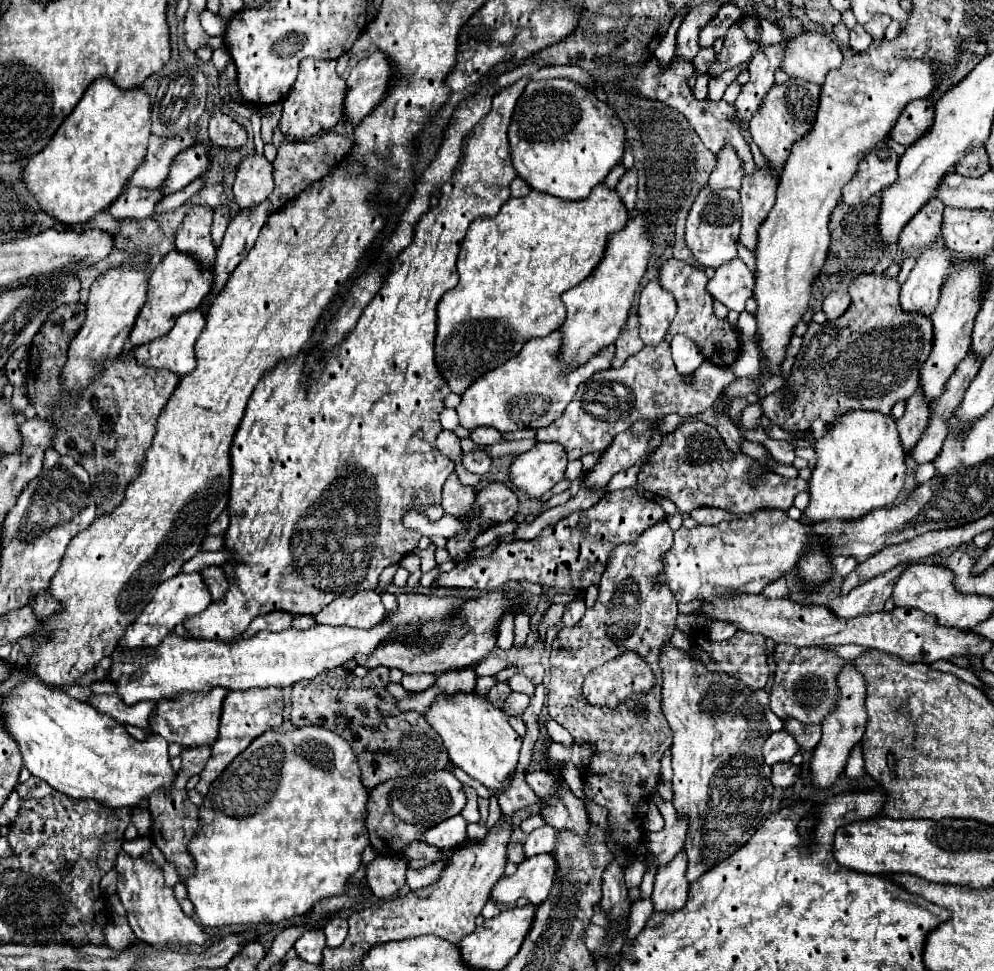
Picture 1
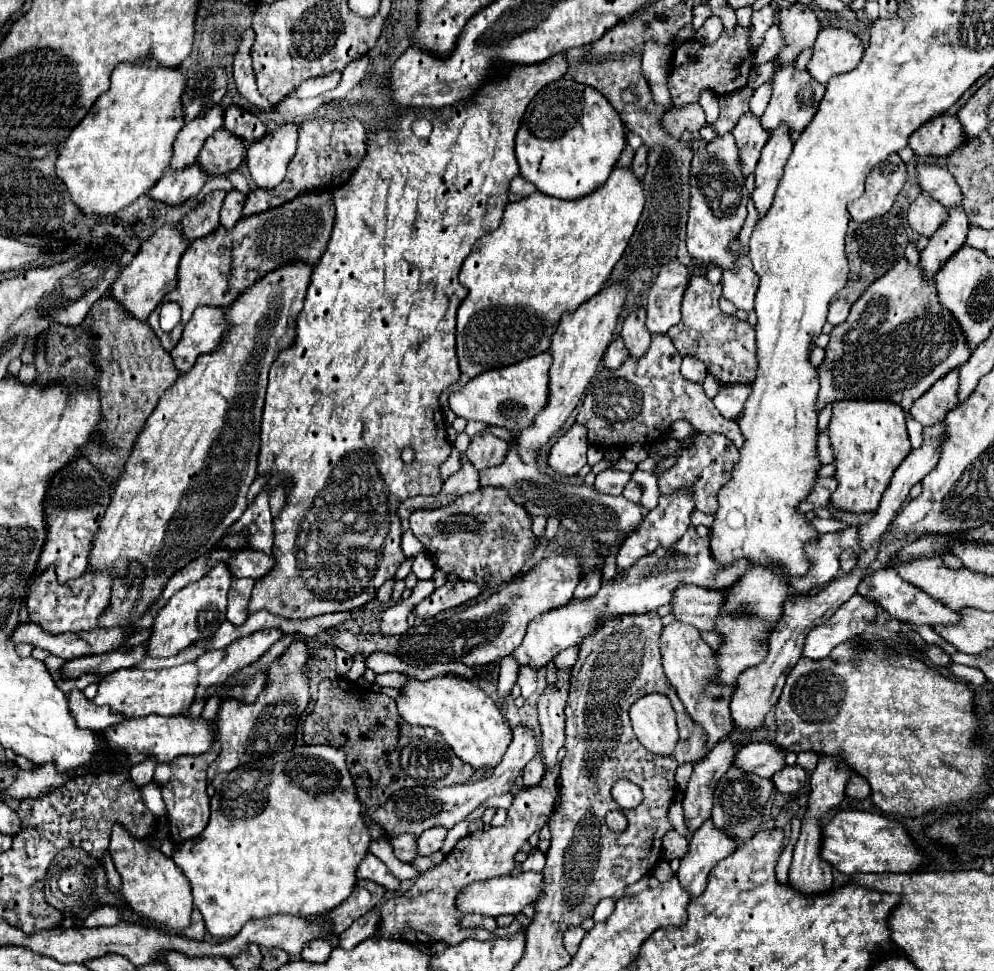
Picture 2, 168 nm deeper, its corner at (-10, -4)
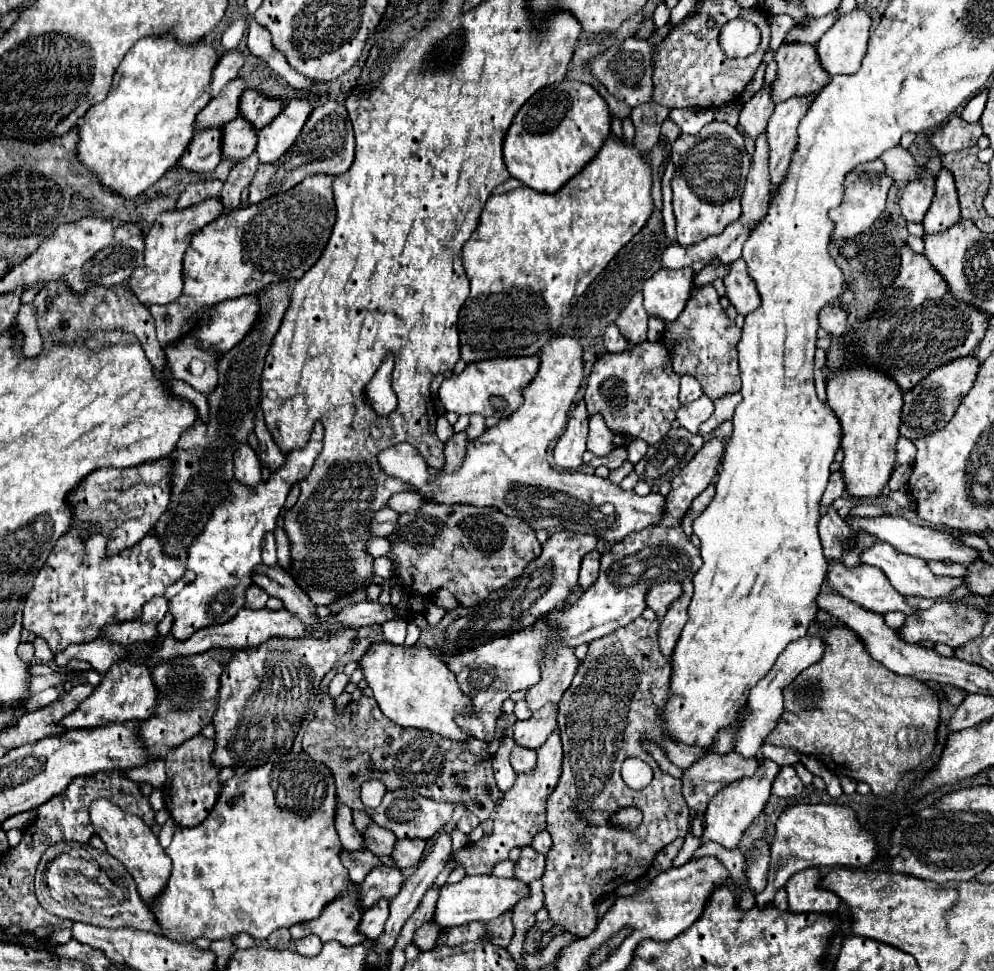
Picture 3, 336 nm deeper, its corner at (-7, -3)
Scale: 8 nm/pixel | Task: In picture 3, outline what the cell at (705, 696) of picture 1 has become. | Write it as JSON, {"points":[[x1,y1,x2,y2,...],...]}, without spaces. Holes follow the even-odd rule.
{"points":[[682,581,684,595,676,599,676,603,670,605,668,613,660,621,658,629,658,641,660,641,660,651,662,655,672,661,672,653,676,649,676,641,680,639,680,633,688,621,688,605,692,597,692,581]]}

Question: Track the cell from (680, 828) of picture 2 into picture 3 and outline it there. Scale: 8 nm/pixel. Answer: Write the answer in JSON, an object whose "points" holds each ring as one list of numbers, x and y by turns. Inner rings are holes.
{"points":[[688,833,684,838,684,844,678,855,674,857,674,867,680,867,680,865,684,865,688,862,694,852,701,846,701,839,698,837,694,837,691,833]]}

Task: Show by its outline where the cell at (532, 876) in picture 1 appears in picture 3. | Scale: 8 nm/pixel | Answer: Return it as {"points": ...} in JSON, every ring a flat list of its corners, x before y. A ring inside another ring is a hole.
{"points":[[484,875,484,877,464,877,460,883,444,885,440,889,440,897,434,911,434,921,440,927,454,927,454,925,466,925,472,921,488,923,502,913,510,911,518,901,530,897,530,887,526,883,520,883,518,879,502,879,496,875]]}

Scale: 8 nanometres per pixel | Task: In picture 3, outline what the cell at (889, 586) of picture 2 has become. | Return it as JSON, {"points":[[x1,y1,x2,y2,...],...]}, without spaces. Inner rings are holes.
{"points":[[836,561,836,563,830,563,828,565,828,585,834,587,842,597,850,599,852,603,864,607,864,609,870,609,870,611,876,611,876,613,888,613,888,611,900,611,904,615,916,615,918,609,910,607,906,603,906,597,900,595,886,579,884,571,872,567,872,565,858,565,858,567,844,567,842,561]]}

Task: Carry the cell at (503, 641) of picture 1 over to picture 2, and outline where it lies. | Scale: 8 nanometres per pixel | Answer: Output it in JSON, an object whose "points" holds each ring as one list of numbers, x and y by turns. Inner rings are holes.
{"points":[[507,656,499,662,499,684,497,684,497,692,499,692,499,698,505,700,509,694,511,694,511,688,515,686,517,682,517,662,513,656]]}

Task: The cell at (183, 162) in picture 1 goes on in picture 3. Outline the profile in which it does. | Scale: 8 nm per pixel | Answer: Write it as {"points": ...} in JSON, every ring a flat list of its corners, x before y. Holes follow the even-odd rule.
{"points":[[236,117,222,127,222,157,242,161,256,149,256,131,252,125]]}

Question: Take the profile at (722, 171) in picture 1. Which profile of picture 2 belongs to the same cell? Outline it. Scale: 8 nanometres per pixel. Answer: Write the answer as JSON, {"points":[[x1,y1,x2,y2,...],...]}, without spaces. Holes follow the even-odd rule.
{"points":[[747,112,747,116,739,118,739,122,733,130,733,136,735,136,737,148,739,148,739,156,743,160,743,174,747,176,755,170,761,148,765,146,767,138,769,138,769,132,761,126,761,120,755,114]]}

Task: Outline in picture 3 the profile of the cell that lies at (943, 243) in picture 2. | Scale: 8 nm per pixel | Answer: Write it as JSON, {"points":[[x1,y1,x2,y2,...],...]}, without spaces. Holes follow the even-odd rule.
{"points":[[940,169,936,179,936,193,932,199,932,207,928,209,928,215,924,217,924,229,926,233,942,233,956,225,960,221,960,209,958,209,958,197,956,187,950,171]]}

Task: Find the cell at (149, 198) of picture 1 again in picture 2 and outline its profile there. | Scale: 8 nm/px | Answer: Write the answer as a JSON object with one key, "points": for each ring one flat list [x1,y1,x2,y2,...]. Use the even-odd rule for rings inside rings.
{"points":[[191,164,183,170,165,170,163,178,147,194,153,200,177,206,189,198,195,198,203,184,207,182,207,178,209,178,207,172,203,172,199,164]]}

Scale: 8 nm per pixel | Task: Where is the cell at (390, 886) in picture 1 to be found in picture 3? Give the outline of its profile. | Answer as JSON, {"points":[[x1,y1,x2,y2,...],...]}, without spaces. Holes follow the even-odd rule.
{"points":[[342,851,342,863,348,869,352,883,360,883,374,867,382,865,372,851]]}

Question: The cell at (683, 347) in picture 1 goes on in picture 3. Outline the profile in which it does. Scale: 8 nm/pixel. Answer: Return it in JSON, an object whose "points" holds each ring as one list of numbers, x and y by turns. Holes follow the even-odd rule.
{"points":[[682,375,682,379,680,379,680,403,688,405,688,403,696,401,700,395,702,395,702,387,700,387,698,379,692,375]]}

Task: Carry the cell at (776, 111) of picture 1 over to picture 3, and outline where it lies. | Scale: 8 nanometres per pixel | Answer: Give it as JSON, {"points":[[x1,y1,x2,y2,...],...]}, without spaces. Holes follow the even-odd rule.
{"points":[[782,45,776,51,774,61,778,65,776,79,772,83,774,103,782,103,790,97,816,95,830,81,830,75,822,71,820,61,816,59,814,45]]}

